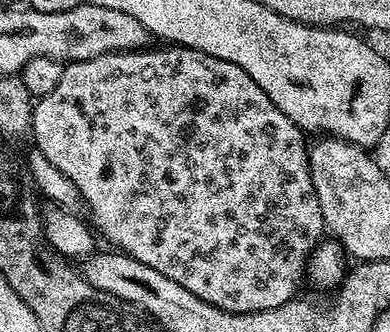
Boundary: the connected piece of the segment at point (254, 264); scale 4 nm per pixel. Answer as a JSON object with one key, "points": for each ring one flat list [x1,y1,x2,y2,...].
{"points":[[169,44,166,49,145,47,135,52,102,54,94,59,73,61,64,65,62,79,50,95,39,98,33,104,30,124,35,148,66,177,73,181,83,204,88,204,96,225,113,241,117,250,134,260,149,265,154,271,181,284,187,291,208,304,227,313,254,313,286,304,297,296,300,272,305,272,306,258,320,244,326,226,316,192,312,186,312,171,308,167,309,154,304,153,300,142,301,130,282,111,278,111,271,99,233,61,206,55,197,49]]}

